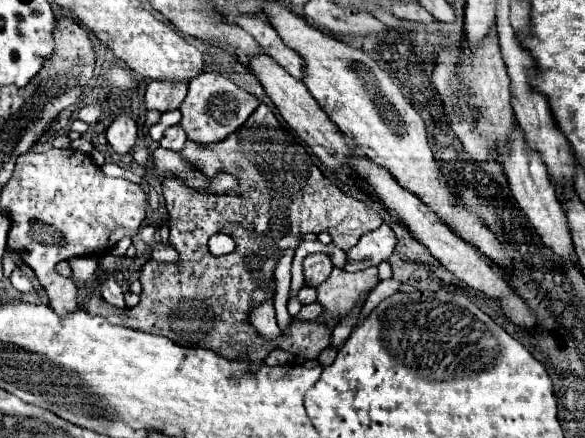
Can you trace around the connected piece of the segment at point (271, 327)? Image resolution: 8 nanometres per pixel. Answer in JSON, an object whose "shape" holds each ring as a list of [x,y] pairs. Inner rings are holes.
{"shape":[[[271,300],[259,304],[259,308],[255,308],[249,314],[249,320],[259,330],[259,334],[263,338],[273,340],[273,338],[279,338],[281,336],[281,330],[279,330],[277,320],[275,320],[275,308],[273,308],[273,302]]]}

